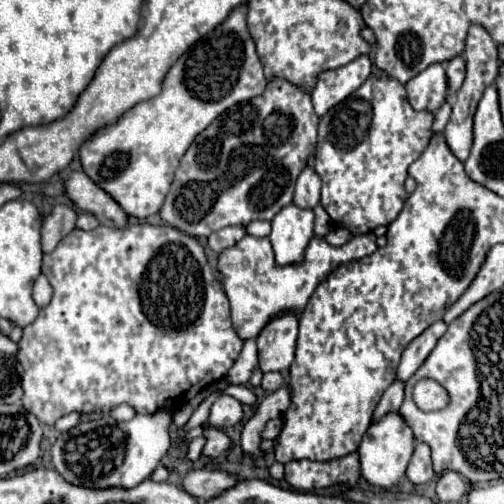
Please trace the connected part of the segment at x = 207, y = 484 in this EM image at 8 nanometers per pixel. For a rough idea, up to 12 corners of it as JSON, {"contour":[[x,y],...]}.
{"contour":[[192,470],[182,486],[208,502],[238,478],[224,470]]}

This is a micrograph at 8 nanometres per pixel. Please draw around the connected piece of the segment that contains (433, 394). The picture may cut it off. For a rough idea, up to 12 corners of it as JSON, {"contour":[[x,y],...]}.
{"contour":[[436,380],[414,386],[414,402],[420,410],[448,406],[448,392]]}

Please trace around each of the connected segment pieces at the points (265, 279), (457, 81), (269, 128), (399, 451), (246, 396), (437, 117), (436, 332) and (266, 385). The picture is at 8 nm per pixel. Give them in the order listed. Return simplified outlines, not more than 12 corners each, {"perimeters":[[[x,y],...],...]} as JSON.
{"perimeters":[[[374,234],[330,246],[314,236],[302,264],[278,266],[268,238],[218,256],[240,340],[300,314],[338,266],[376,250]],[[462,56],[448,62],[448,92],[454,94],[466,78]],[[282,78],[194,138],[160,218],[194,238],[292,202],[320,118]],[[398,412],[362,436],[360,476],[378,488],[400,482],[414,436]],[[228,386],[223,393],[234,396],[240,404],[258,402],[250,386]],[[446,104],[434,114],[432,132],[444,132],[452,106]],[[434,322],[402,352],[396,380],[408,382],[428,358],[446,324]],[[280,372],[262,376],[266,392],[278,390],[284,384]]]}

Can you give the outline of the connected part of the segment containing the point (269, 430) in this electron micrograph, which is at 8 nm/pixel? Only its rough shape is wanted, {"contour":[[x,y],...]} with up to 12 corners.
{"contour":[[280,418],[270,420],[262,430],[262,440],[278,438]]}

